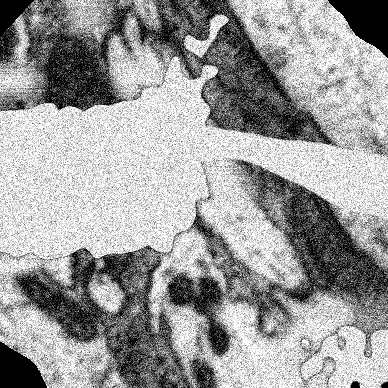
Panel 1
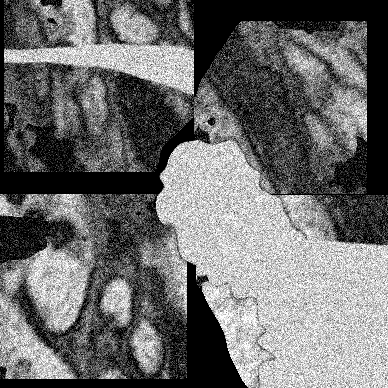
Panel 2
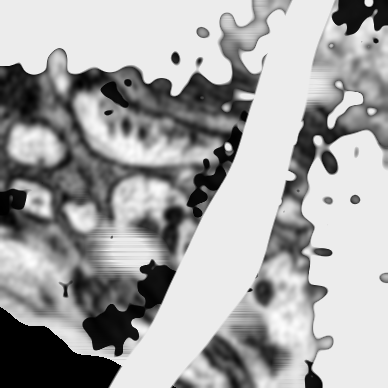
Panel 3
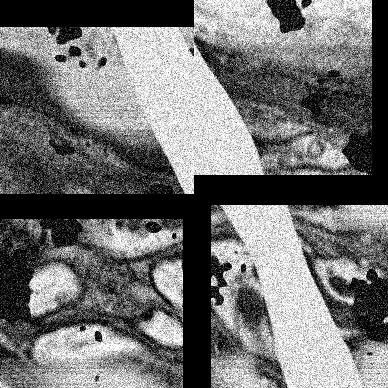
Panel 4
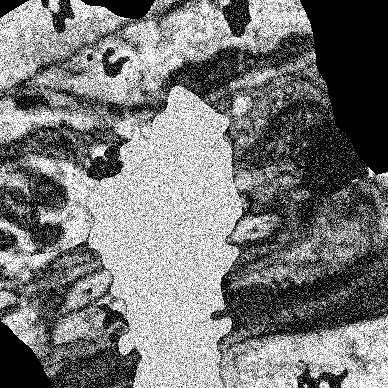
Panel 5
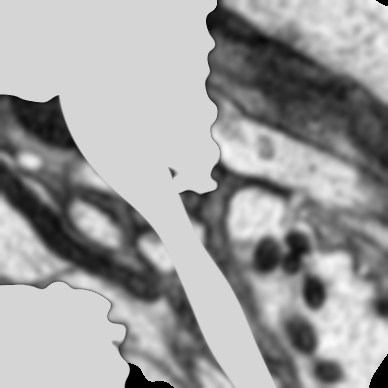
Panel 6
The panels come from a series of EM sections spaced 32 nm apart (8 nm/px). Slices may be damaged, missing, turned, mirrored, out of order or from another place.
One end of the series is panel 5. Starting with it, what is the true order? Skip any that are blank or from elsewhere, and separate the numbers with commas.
5, 4, 3, 2, 6, 1

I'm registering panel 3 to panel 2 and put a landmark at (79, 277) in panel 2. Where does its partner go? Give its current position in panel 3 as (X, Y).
(122, 210)

